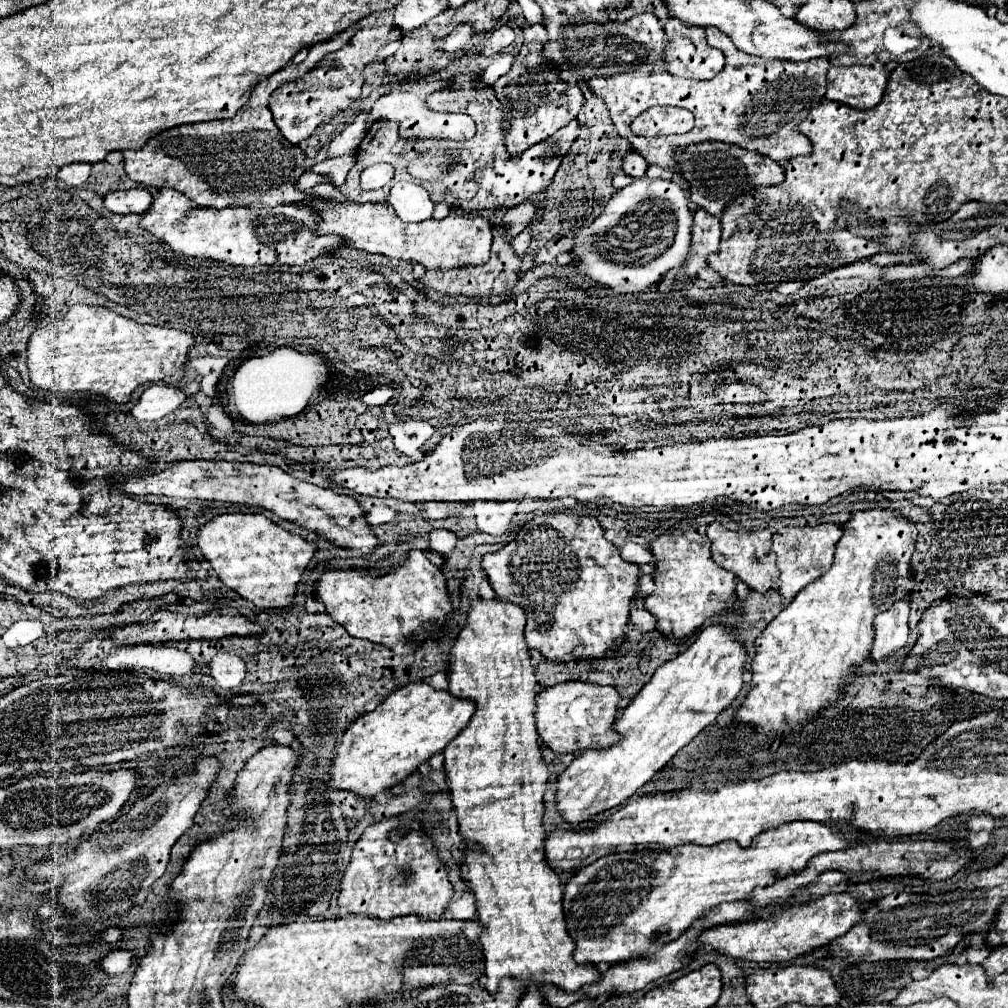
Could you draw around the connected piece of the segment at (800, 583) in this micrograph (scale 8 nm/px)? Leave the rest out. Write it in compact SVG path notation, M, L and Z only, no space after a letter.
M822 523L816 527L784 527L772 537L772 551L778 557L780 587L778 593L786 599L794 599L808 583L816 581L826 573L834 559L834 547L842 537L842 527L832 523Z

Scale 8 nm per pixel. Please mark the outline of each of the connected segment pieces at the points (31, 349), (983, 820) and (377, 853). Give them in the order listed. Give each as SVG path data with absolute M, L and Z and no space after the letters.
M74 305L66 317L48 323L32 333L28 343L28 369L32 383L46 391L94 391L106 395L116 403L128 403L132 393L146 383L178 383L184 377L184 363L188 361L188 347L194 345L194 337L186 331L140 325L108 307L98 305Z
M972 815L972 817L968 819L968 827L970 827L972 833L978 833L978 831L992 831L992 827L990 827L992 821L994 821L994 819L992 819L990 815Z
M382 819L370 825L356 841L338 897L338 903L350 913L366 913L386 921L398 915L440 919L444 913L454 891L430 833L426 829L410 829L402 841L390 841L390 829L398 829L398 825L406 825L406 821L410 819Z

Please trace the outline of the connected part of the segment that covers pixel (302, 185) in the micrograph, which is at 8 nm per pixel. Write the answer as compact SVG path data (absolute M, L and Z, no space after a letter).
M306 171L300 181L296 183L298 189L306 191L306 189L312 189L312 185L318 185L318 183L330 183L330 179L326 175L318 175L318 173L312 173L312 171Z

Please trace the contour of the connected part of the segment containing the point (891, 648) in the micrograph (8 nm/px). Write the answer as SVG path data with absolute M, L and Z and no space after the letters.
M894 603L892 609L876 615L876 637L872 647L872 661L888 661L898 649L908 645L908 607Z

